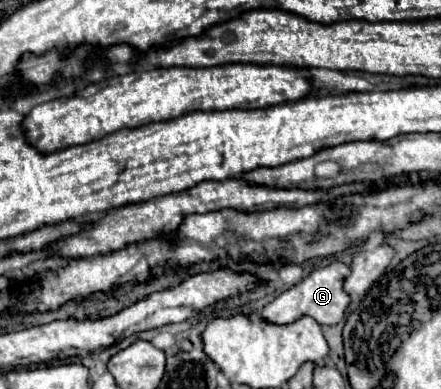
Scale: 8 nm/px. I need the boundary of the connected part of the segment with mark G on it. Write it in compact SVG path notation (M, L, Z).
M333 261L325 267L319 267L319 269L313 269L301 283L293 285L291 289L287 289L285 293L281 293L275 301L271 301L261 317L269 323L277 323L277 325L285 325L285 323L293 323L297 321L301 315L309 315L313 317L319 325L337 325L343 317L345 317L345 311L351 303L351 297L349 293L343 291L343 281L349 277L351 269L349 265L341 263L341 261Z

